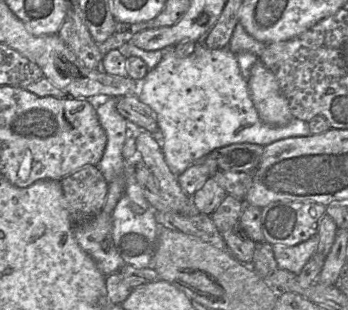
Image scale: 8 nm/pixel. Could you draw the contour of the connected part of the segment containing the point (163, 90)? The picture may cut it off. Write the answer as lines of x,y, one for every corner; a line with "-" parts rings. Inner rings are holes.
198,41
194,52
185,58
178,57
174,47
162,51
161,61
154,68
148,69
143,79
138,80
137,96
155,112
163,135
162,152
167,165
176,176
221,147
241,143
267,146
281,139
311,135
308,123
300,119
293,118
285,126
273,126
261,120
252,102
248,82
241,74
236,54
228,46
210,49
204,41

